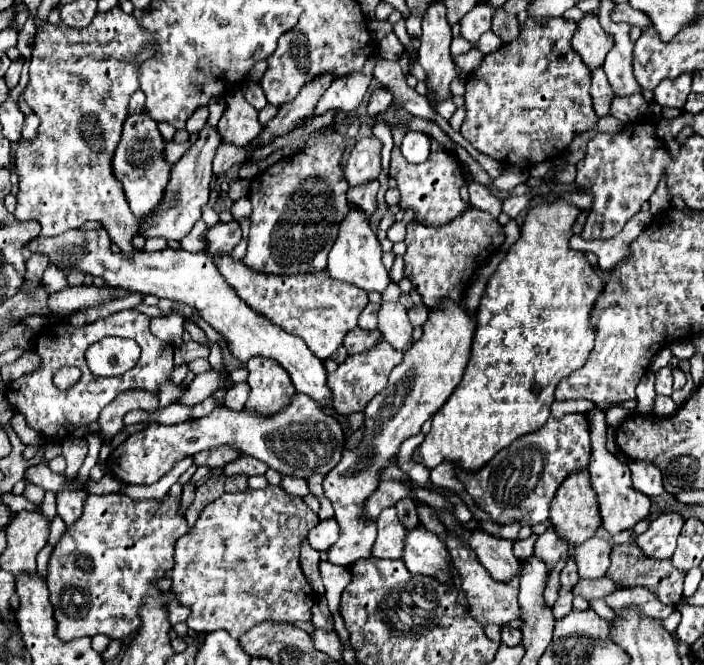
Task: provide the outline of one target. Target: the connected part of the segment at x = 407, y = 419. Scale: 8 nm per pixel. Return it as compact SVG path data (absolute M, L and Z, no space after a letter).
M443 297L439 307L429 309L429 317L423 325L423 337L415 341L407 351L403 361L391 371L387 387L371 399L365 407L365 435L357 449L345 451L339 465L325 475L323 491L333 503L335 519L343 535L331 549L327 549L327 559L335 565L349 567L357 559L371 557L371 547L377 537L375 521L363 513L365 499L379 485L379 471L389 463L391 457L399 453L399 445L421 431L421 425L435 415L435 411L449 399L453 389L459 385L465 367L469 363L469 351L475 335L475 313L471 313L463 299L451 301Z

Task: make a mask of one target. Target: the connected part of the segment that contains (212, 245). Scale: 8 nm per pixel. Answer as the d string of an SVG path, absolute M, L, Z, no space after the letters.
M237 221L219 223L207 229L205 239L209 245L209 253L227 253L241 241L241 227Z

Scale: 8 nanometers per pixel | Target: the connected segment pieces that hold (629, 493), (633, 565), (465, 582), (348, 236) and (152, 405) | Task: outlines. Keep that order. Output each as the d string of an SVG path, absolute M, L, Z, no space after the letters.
M593 409L589 415L589 421L591 421L591 447L593 447L593 457L591 457L591 465L587 467L589 469L589 475L591 475L591 487L597 495L597 503L605 501L605 529L615 535L623 529L631 529L635 527L637 521L645 519L647 513L649 513L649 507L651 507L651 501L647 495L639 493L633 489L631 485L631 471L627 467L627 463L619 461L613 453L607 451L605 443L607 443L607 425L605 425L605 413L601 409Z
M623 543L623 545L613 547L613 551L611 551L611 567L609 567L605 577L615 581L621 589L645 587L665 605L677 605L683 599L685 571L675 569L669 559L651 559L651 557L647 557L635 543Z
M447 541L447 549L453 561L453 567L457 569L459 577L461 577L461 589L465 593L465 599L469 603L467 613L471 615L473 621L477 621L481 627L487 625L499 625L505 627L511 621L517 621L521 615L521 605L519 605L519 581L521 581L521 573L515 575L511 581L495 581L487 569L483 569L483 565L479 565L475 561L475 553L471 553L471 549L467 549L465 545L459 545L459 541Z
M349 203L349 211L345 215L345 219L339 223L339 235L337 241L329 253L329 265L327 271L331 277L339 279L339 281L347 281L353 283L365 291L383 291L389 285L389 273L381 263L383 251L379 245L377 235L373 233L367 215L363 213L363 209L359 209L357 205Z
M123 393L123 397L117 397L107 409L99 415L99 433L103 435L103 441L109 441L115 437L115 433L123 427L123 415L133 409L145 409L155 411L159 405L157 397L151 397L151 393Z

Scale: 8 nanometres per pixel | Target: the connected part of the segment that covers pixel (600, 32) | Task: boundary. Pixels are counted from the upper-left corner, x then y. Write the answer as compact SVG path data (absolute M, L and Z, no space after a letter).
M589 11L577 23L577 31L571 39L571 45L589 65L589 69L595 69L603 65L605 55L611 49L611 35L601 27L597 15Z

